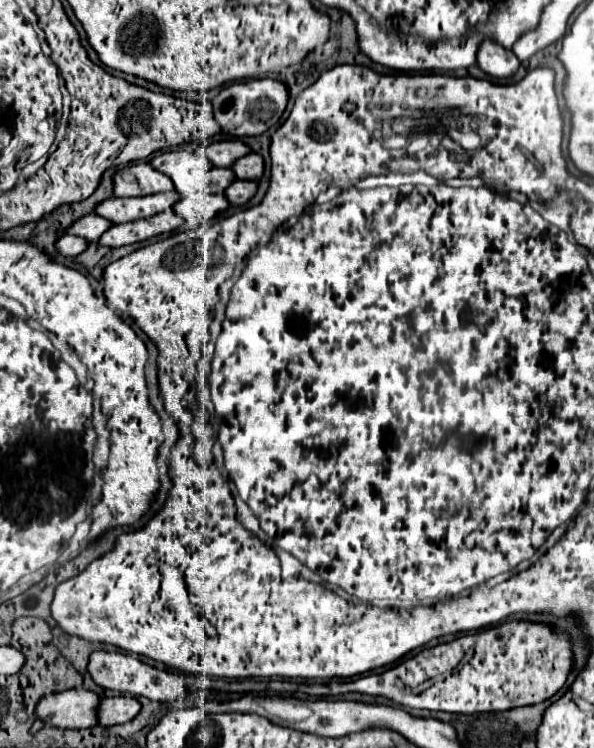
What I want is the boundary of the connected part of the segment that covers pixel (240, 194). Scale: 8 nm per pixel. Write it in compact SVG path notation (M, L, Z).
M235 181L227 187L225 197L229 199L231 205L245 205L255 193L257 193L257 181Z

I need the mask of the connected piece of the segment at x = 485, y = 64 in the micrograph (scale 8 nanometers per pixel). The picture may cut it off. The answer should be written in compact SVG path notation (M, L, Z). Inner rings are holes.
M485 39L477 49L477 65L491 77L511 77L517 67L519 59L511 49L503 49L503 45Z

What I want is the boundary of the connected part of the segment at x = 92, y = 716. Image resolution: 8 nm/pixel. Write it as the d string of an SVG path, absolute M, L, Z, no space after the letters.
M83 687L43 697L35 711L45 725L59 729L89 729L97 725L97 707L101 697Z

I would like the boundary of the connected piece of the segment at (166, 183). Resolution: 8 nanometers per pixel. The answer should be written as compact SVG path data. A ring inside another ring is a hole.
M133 163L115 173L115 195L117 197L141 197L171 191L173 181L149 163Z

